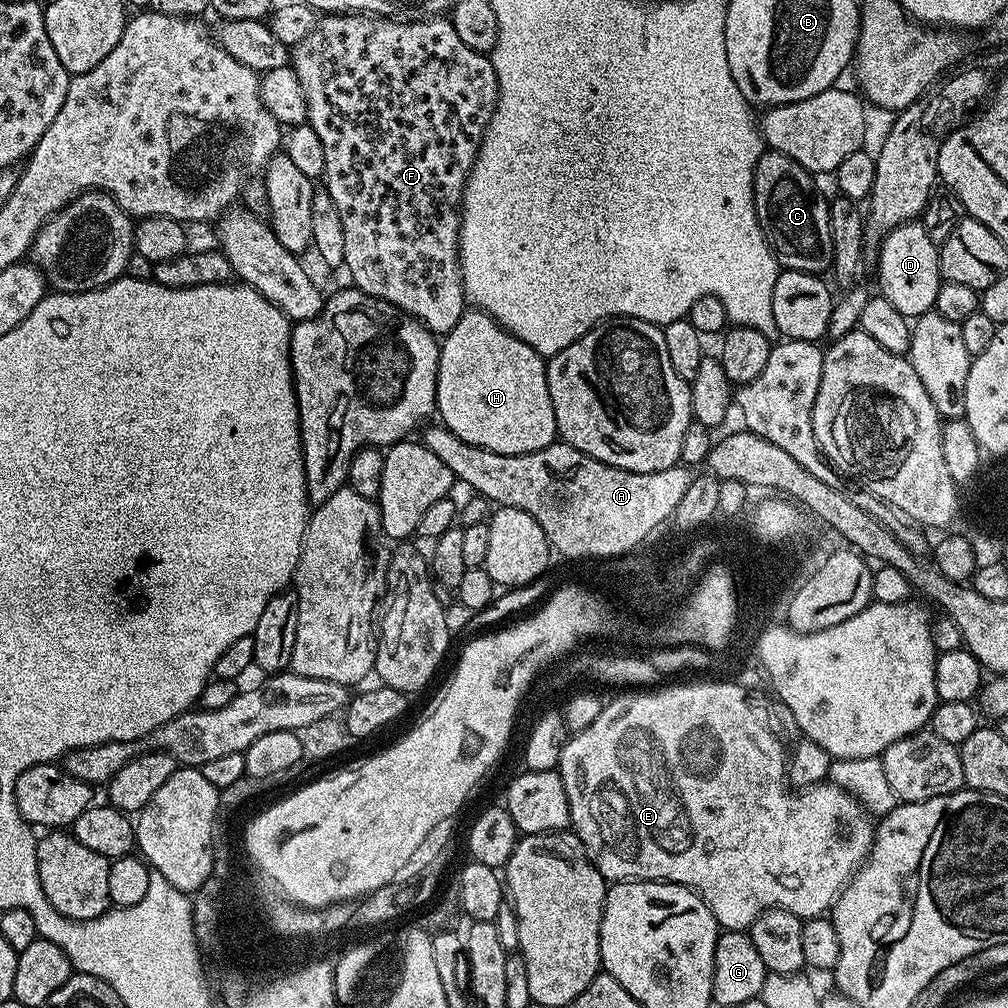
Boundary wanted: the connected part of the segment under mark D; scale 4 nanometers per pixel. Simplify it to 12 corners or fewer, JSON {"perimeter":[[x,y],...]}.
{"perimeter":[[923,223],[879,241],[879,295],[915,318],[936,307],[940,250]]}

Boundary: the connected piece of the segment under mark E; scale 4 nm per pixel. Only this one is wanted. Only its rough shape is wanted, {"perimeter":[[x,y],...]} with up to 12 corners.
{"perimeter":[[739,683],[621,691],[567,737],[605,881],[724,930],[825,915],[873,817],[793,790]]}

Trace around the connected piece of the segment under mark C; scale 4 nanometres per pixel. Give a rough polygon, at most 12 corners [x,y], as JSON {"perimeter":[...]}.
{"perimeter":[[766,150],[754,170],[781,269],[831,269],[830,201],[813,173]]}

